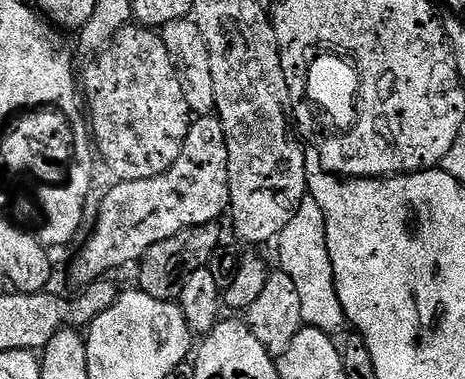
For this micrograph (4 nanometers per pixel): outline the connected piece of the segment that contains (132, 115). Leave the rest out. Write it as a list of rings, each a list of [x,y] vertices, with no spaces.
[[[138,24],[127,27],[94,59],[95,67],[87,74],[85,110],[89,115],[89,130],[98,157],[121,182],[145,180],[161,176],[181,156],[185,136],[189,132],[193,115],[185,100],[183,79],[169,56],[162,37],[154,29]]]

